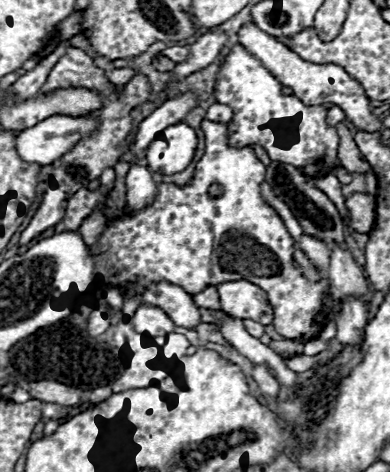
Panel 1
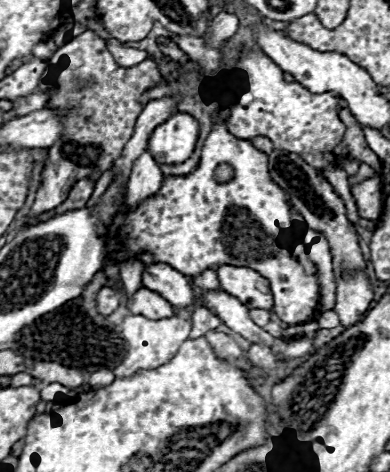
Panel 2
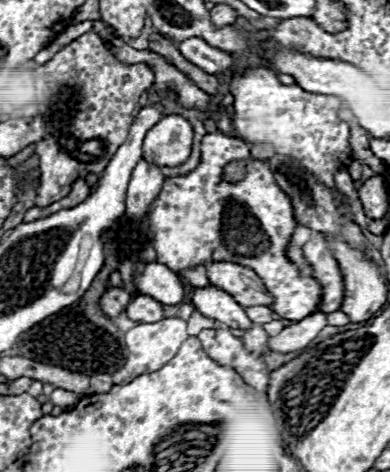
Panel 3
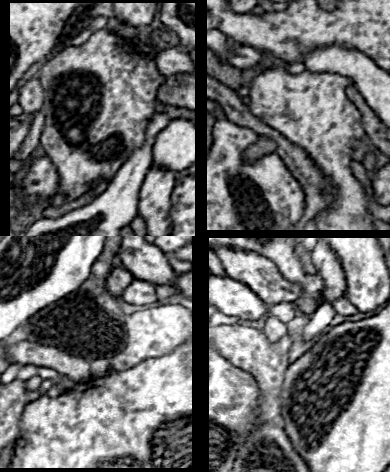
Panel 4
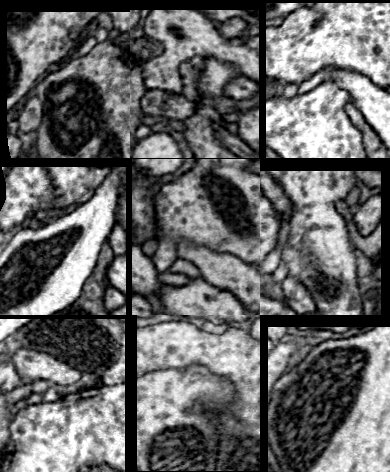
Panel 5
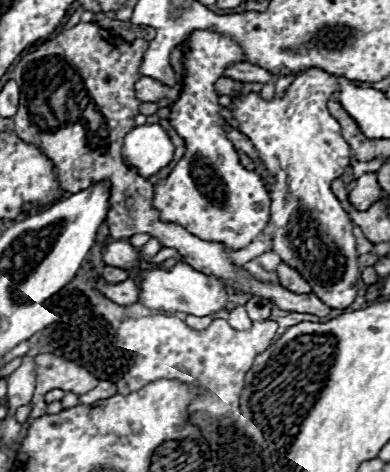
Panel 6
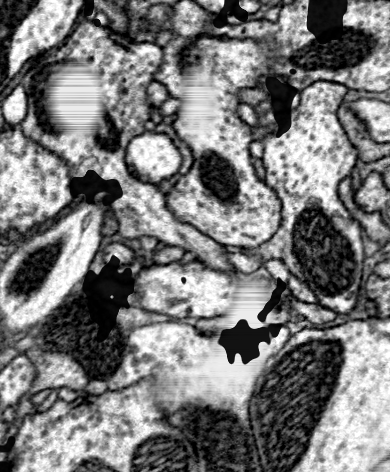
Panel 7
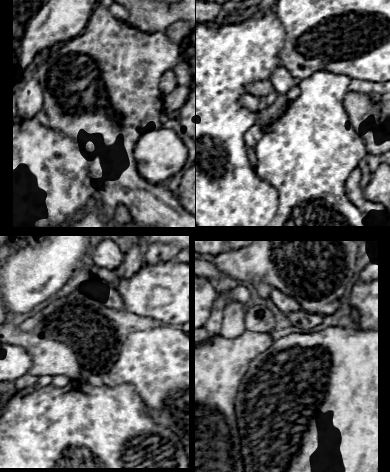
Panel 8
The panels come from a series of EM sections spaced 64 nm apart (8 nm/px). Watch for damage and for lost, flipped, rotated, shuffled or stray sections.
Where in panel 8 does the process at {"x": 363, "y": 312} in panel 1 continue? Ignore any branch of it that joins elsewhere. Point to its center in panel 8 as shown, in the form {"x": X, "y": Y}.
{"x": 307, "y": 154}

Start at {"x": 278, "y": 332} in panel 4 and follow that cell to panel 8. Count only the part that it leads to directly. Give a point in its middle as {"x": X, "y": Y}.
{"x": 234, "y": 321}

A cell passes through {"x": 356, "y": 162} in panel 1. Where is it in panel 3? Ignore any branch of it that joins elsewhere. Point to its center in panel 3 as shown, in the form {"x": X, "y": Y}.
{"x": 360, "y": 139}

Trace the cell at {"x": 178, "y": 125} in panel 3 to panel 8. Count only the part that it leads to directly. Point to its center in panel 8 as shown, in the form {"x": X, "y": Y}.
{"x": 160, "y": 154}

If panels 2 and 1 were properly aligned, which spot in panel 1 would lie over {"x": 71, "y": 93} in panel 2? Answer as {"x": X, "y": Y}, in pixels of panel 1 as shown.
{"x": 65, "y": 109}

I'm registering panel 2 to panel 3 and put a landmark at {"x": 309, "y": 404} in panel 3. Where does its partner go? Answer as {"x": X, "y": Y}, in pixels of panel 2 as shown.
{"x": 308, "y": 409}

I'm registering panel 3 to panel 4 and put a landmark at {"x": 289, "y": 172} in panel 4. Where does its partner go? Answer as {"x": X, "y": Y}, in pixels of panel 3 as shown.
{"x": 278, "y": 188}

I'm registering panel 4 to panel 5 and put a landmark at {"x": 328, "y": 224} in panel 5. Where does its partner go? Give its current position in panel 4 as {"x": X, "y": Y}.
{"x": 349, "y": 192}

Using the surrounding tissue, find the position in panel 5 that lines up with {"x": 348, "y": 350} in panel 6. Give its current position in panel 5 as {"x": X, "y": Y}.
{"x": 370, "y": 366}

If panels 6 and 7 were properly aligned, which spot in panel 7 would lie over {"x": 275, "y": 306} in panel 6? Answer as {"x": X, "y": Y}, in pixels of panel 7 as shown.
{"x": 287, "y": 311}

